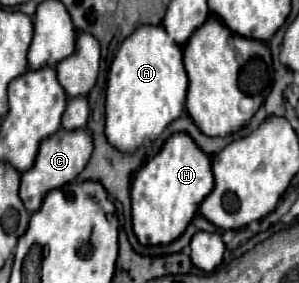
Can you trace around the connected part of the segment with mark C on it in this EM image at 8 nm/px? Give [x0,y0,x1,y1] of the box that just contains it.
[20,129,92,213]

